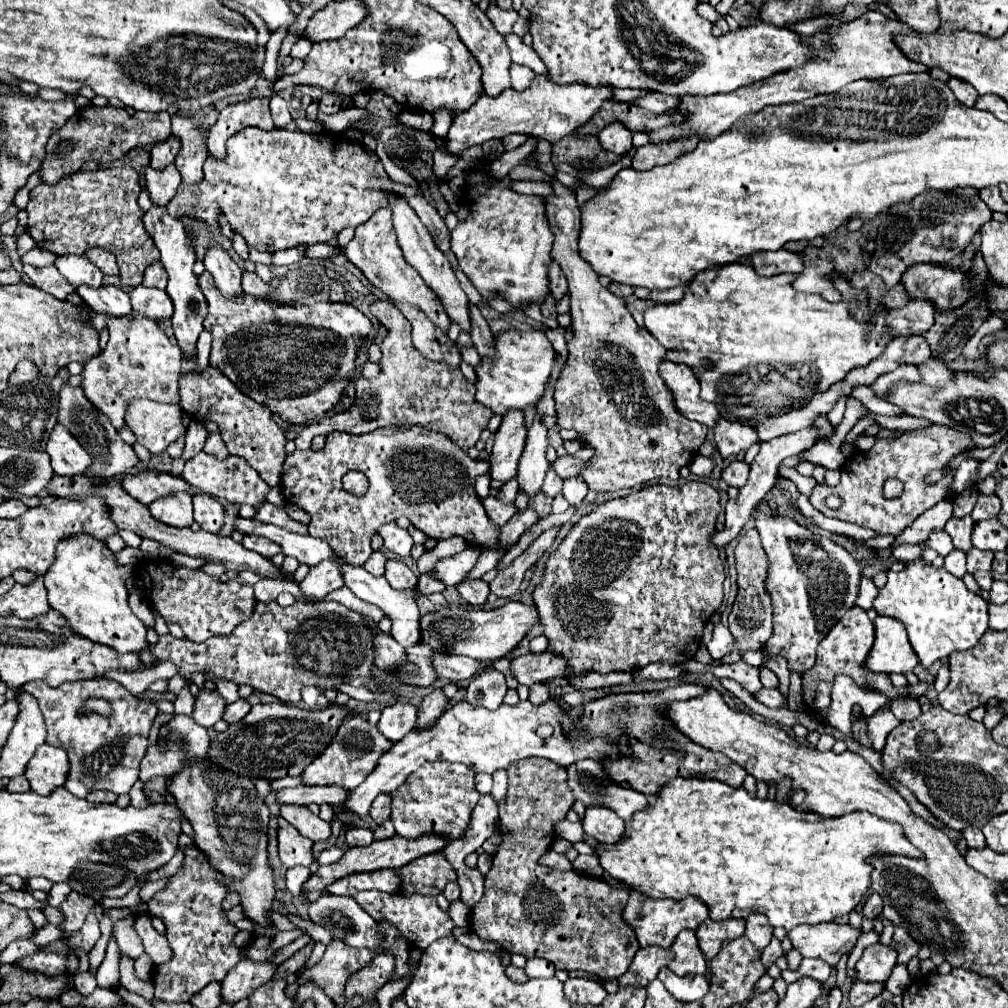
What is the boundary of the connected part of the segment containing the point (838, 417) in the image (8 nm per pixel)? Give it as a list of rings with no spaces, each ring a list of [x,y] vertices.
[[[841,397],[841,399],[839,399],[839,403],[837,403],[832,411],[827,414],[829,421],[834,427],[837,427],[842,421],[843,413],[846,409],[846,400],[847,397]]]

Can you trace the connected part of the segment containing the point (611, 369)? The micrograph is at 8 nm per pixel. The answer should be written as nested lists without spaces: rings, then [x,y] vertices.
[[[549,181],[553,187],[553,195],[543,197],[545,217],[549,221],[549,229],[555,235],[551,259],[559,263],[567,281],[569,281],[569,297],[571,297],[571,331],[575,333],[573,341],[567,343],[567,365],[557,377],[555,383],[555,403],[557,403],[557,425],[563,429],[575,429],[581,433],[589,447],[595,451],[589,467],[581,473],[587,481],[589,489],[595,493],[631,489],[637,485],[645,485],[657,479],[679,479],[679,469],[689,465],[697,455],[701,443],[707,437],[707,427],[689,419],[683,419],[675,405],[669,399],[657,401],[657,391],[667,391],[663,383],[659,383],[659,361],[663,361],[663,347],[659,347],[657,339],[639,327],[625,303],[615,297],[609,289],[605,289],[595,271],[583,261],[577,253],[577,235],[579,235],[579,207],[575,201],[575,189],[561,185],[559,181]]]

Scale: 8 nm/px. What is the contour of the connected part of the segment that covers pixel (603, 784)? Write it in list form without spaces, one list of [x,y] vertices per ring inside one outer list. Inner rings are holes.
[[[581,759],[567,767],[567,783],[575,795],[575,799],[583,801],[585,807],[601,805],[613,809],[621,819],[631,819],[631,815],[643,807],[647,807],[649,799],[635,791],[623,789],[621,785],[613,785],[603,773],[603,765],[597,759]]]

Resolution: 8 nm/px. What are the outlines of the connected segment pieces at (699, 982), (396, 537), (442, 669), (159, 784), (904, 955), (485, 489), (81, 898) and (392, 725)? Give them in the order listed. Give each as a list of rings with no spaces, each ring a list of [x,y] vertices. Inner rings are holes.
[[[663,967],[659,971],[659,981],[667,987],[667,991],[675,999],[685,1001],[685,1003],[699,1001],[709,991],[709,981],[707,981],[705,975],[683,975],[683,977],[679,977],[667,967]]]
[[[389,523],[389,525],[383,525],[379,529],[379,535],[383,537],[383,547],[397,553],[399,557],[407,557],[411,553],[411,547],[413,547],[413,539],[409,535],[407,529],[401,529],[397,527],[395,523]]]
[[[435,655],[435,673],[439,679],[449,679],[449,681],[469,681],[473,679],[479,671],[491,667],[489,663],[479,665],[471,657],[461,657],[461,655]]]
[[[161,777],[161,779],[151,779],[151,781],[145,783],[145,795],[147,795],[153,803],[163,803],[163,795],[167,793],[167,791],[165,791],[167,779],[169,779],[169,777]]]
[[[895,927],[891,947],[897,951],[897,955],[899,955],[897,961],[899,961],[899,963],[907,963],[907,961],[909,961],[911,957],[915,957],[917,951],[919,951],[917,941],[911,939],[903,927]]]
[[[485,474],[475,480],[475,491],[480,499],[485,499],[489,495],[491,477]]]
[[[75,891],[65,899],[65,903],[59,907],[65,913],[65,921],[61,923],[61,929],[67,933],[75,933],[81,929],[85,915],[89,913],[89,909],[93,909],[95,903],[93,899],[85,897],[85,895],[77,895]]]
[[[395,703],[383,709],[381,721],[379,721],[379,731],[389,739],[389,741],[399,741],[403,739],[413,727],[417,719],[417,707],[411,703]]]

